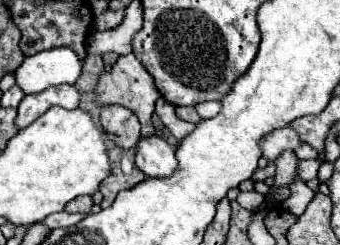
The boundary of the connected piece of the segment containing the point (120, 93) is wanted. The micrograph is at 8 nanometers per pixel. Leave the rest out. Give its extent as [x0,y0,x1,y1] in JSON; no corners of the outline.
[96,52,160,138]

